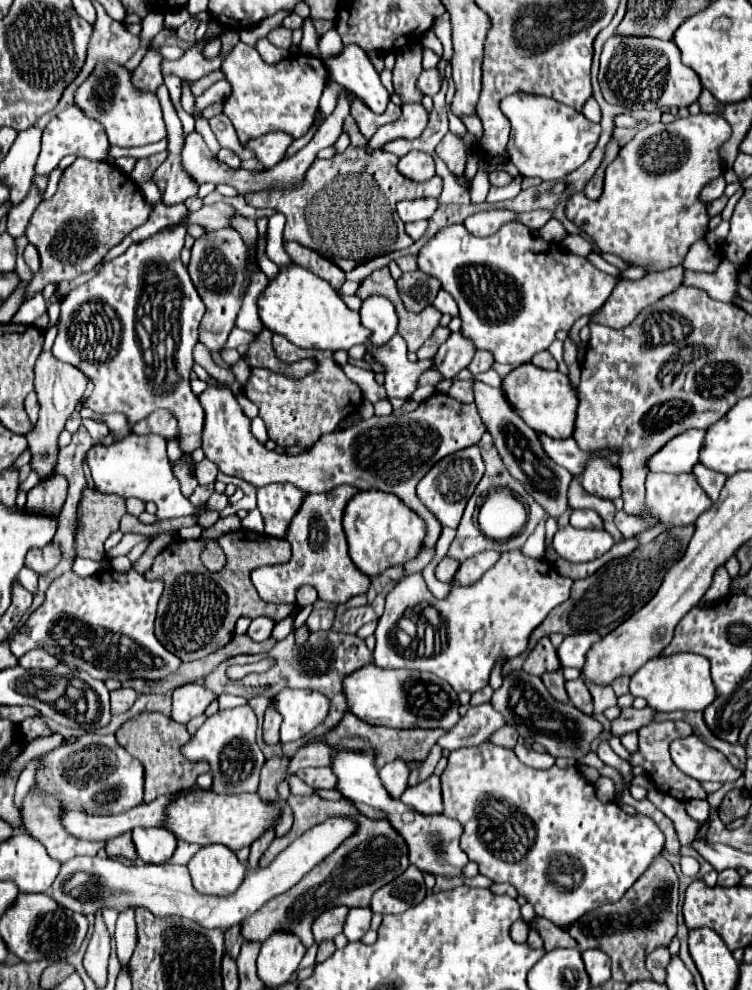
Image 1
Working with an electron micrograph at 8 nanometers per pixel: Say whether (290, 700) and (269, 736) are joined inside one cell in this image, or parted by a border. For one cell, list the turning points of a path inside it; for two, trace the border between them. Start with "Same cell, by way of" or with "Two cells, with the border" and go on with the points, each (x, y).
Two cells, with the border (272, 698), (275, 703), (275, 707), (277, 708), (277, 711), (282, 715), (283, 718), (281, 728), (279, 729), (280, 741)

